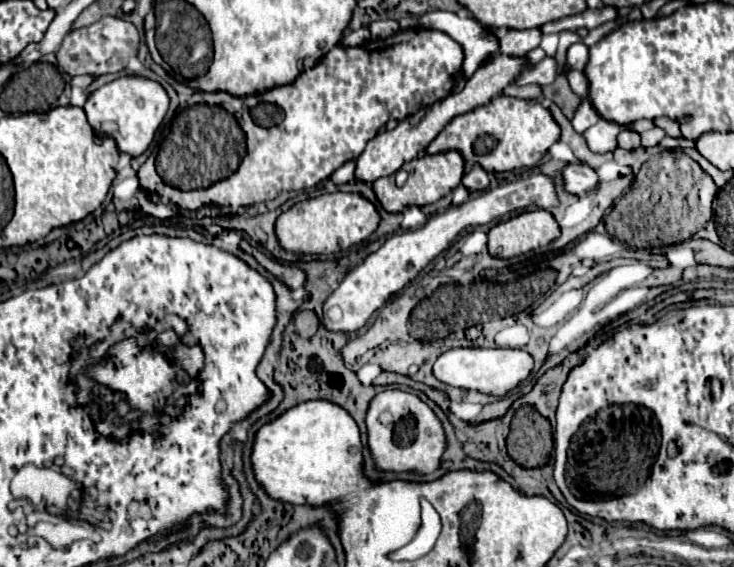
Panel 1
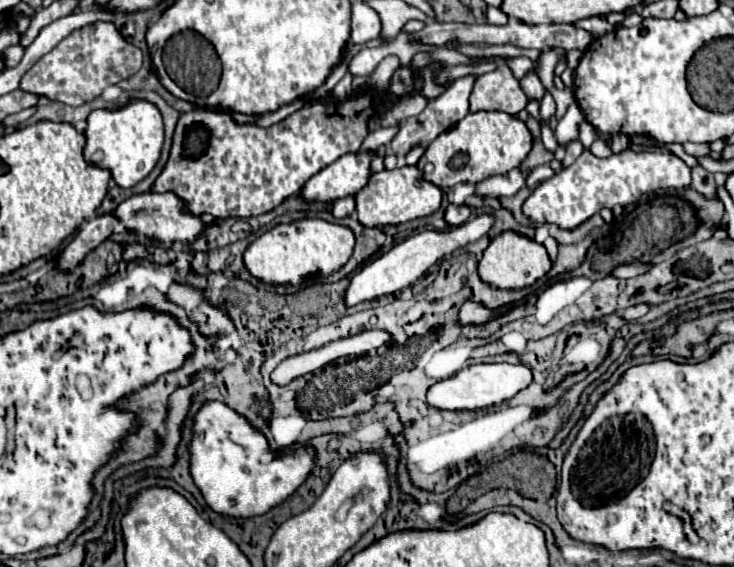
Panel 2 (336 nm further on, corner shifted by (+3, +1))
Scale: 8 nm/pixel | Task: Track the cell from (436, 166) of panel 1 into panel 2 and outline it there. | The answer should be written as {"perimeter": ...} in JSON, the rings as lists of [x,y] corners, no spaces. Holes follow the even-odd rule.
{"perimeter":[[[402,166],[394,170],[382,170],[370,176],[368,186],[356,194],[356,214],[362,226],[386,226],[386,224],[404,224],[422,216],[430,216],[440,208],[442,190],[432,182],[424,180],[416,166]]]}

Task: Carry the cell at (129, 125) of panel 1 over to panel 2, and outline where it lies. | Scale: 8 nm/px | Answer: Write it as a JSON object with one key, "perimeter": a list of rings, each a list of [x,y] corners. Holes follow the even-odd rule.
{"perimeter":[[[132,100],[120,110],[94,110],[88,116],[84,158],[110,170],[114,182],[120,188],[132,188],[144,180],[156,166],[164,144],[164,126],[158,108],[146,100]]]}

